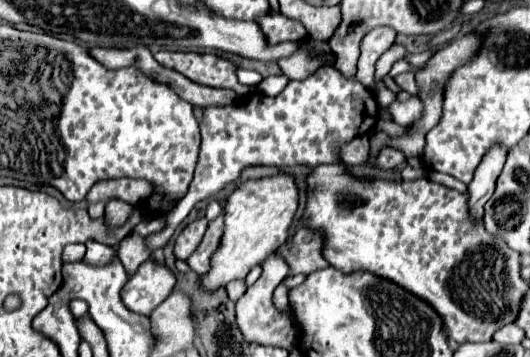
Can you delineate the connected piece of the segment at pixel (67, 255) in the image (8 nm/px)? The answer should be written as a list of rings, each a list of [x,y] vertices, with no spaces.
[[[68,244],[62,252],[62,262],[76,262],[76,260],[84,258],[84,254],[86,254],[84,244]]]

